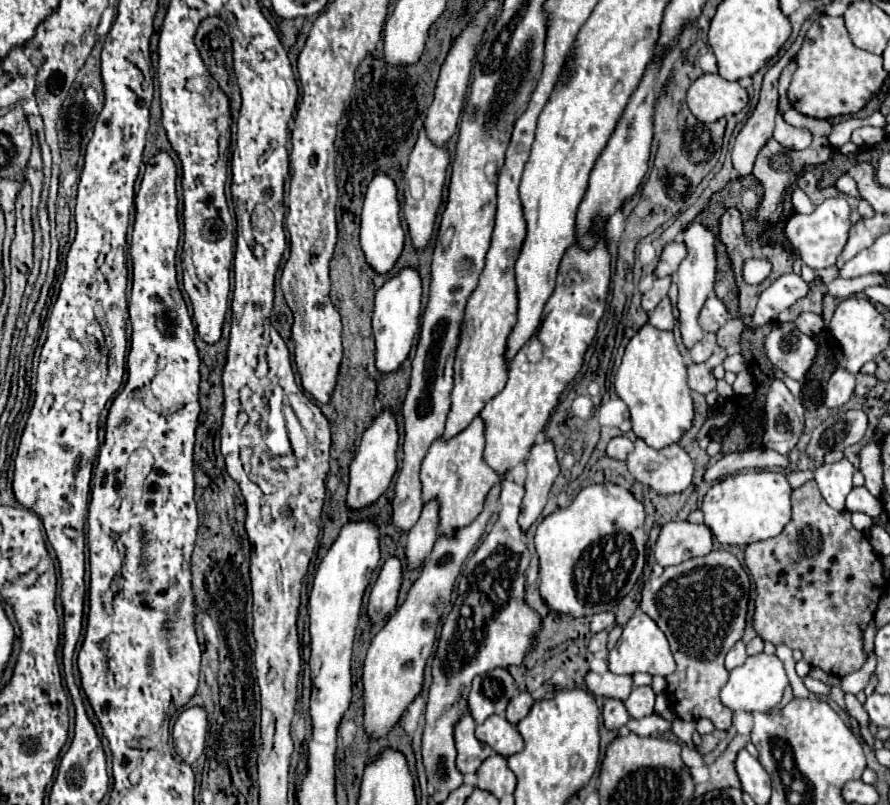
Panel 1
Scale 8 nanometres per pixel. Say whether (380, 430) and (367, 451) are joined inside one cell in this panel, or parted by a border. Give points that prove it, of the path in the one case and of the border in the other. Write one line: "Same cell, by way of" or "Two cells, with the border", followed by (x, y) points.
Same cell, by way of (368, 451)

